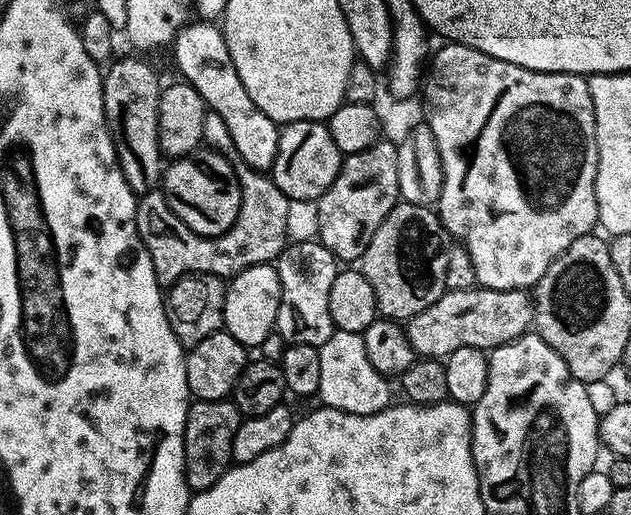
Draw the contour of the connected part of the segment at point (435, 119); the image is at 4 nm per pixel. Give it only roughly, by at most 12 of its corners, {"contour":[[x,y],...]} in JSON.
{"contour":[[470,45],[422,79],[486,289],[597,230],[588,79]]}

